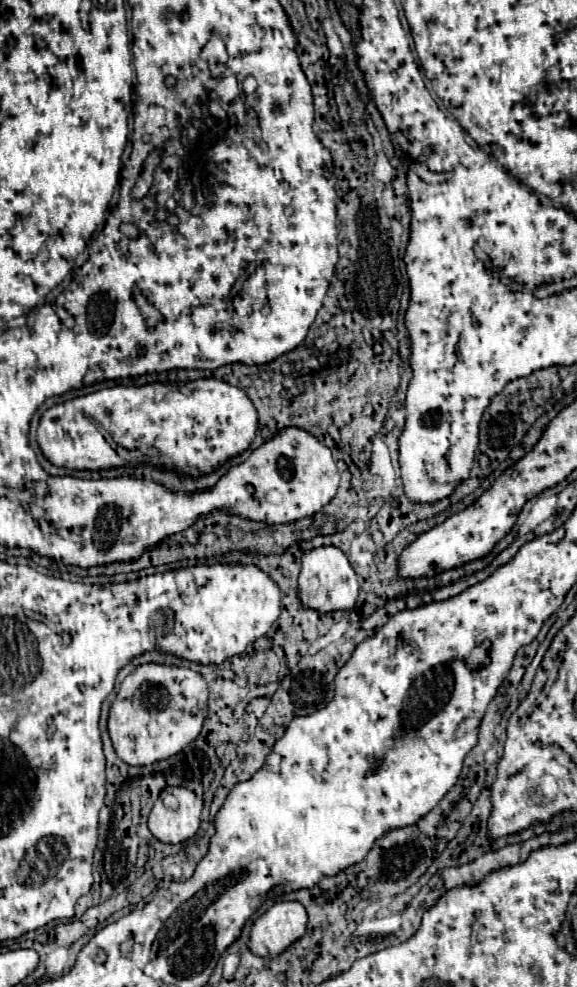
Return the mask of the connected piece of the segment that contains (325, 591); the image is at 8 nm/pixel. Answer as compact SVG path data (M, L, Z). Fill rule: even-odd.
M319 547L303 555L303 567L299 575L299 601L307 609L319 613L331 611L351 611L359 594L359 582L353 567L349 565L345 553L337 547Z

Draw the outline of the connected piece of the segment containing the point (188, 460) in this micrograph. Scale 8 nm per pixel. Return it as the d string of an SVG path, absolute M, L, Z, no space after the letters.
M197 379L187 385L187 395L181 391L159 395L159 389L161 385L117 385L47 409L37 429L37 441L43 455L57 467L79 471L99 471L129 465L139 467L141 463L153 463L157 467L175 467L175 471L185 477L203 477L213 473L227 459L247 451L253 443L257 433L257 411L241 389L219 379Z

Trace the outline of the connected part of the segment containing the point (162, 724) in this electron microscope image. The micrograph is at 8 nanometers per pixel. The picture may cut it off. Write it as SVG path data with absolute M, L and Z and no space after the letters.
M139 665L123 683L109 713L109 735L119 759L143 767L177 755L191 745L207 715L207 683L187 667Z

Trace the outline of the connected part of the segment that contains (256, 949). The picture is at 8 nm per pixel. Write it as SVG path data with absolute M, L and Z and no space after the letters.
M275 903L251 929L249 949L259 957L275 959L307 933L307 911L301 903Z

